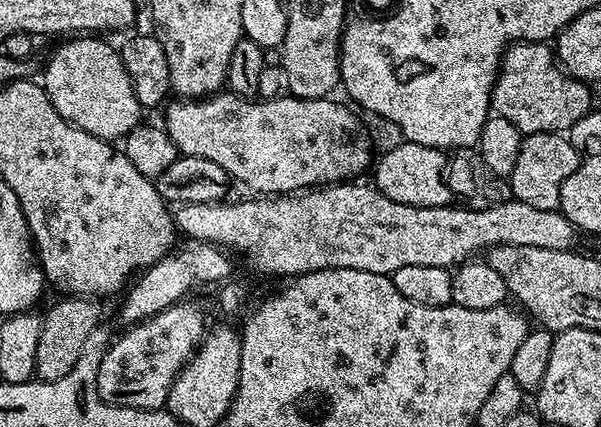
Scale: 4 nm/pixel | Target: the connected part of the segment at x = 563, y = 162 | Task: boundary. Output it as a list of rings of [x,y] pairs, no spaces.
[[[551,131],[525,135],[522,149],[518,149],[518,161],[510,176],[510,195],[515,202],[531,205],[533,209],[560,210],[562,185],[580,164],[580,152],[567,134]]]

